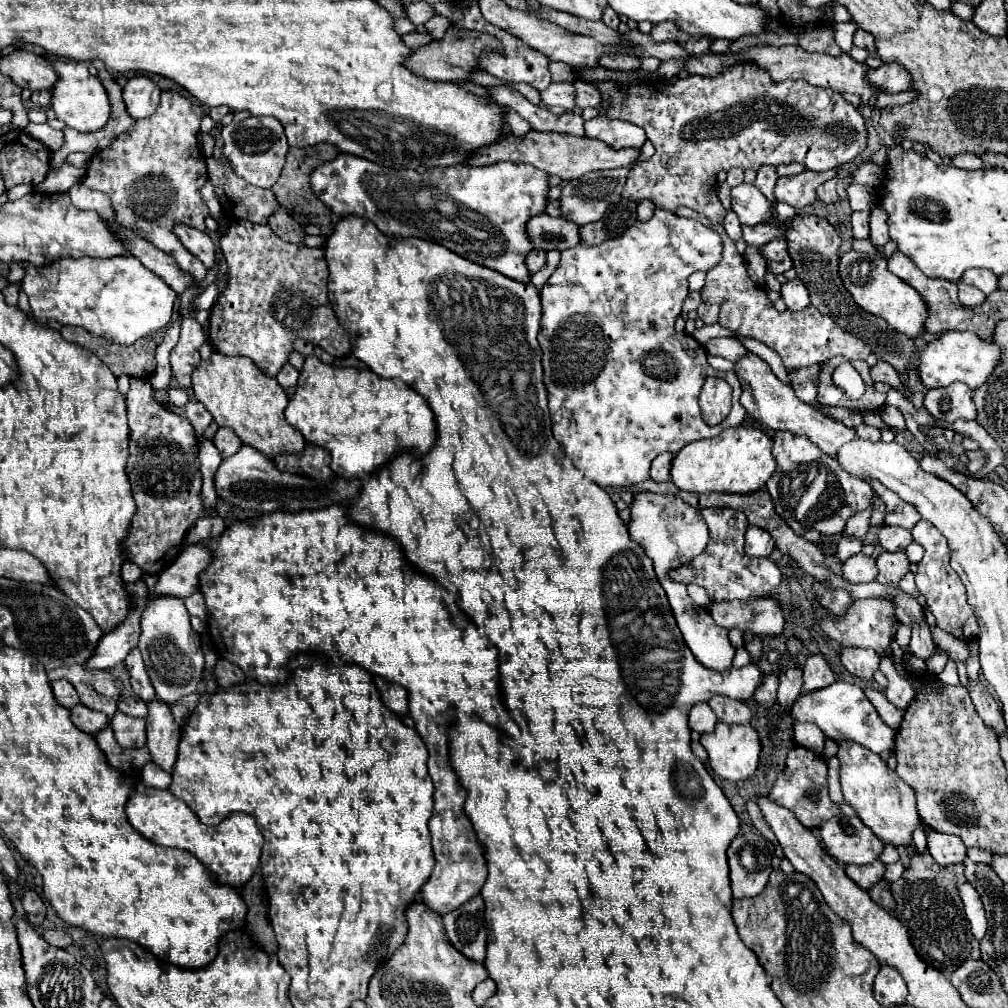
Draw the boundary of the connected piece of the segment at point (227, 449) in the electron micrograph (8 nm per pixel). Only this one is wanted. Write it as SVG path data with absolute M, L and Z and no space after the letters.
M218 429L212 443L216 445L216 449L220 451L220 455L226 459L230 455L234 455L240 447L242 447L242 441L236 437L236 433L232 429Z

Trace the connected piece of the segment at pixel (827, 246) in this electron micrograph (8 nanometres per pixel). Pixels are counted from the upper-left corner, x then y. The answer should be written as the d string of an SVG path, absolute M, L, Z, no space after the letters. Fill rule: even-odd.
M798 215L790 223L790 233L788 233L788 251L794 259L794 269L798 277L804 281L806 289L810 291L812 305L824 313L830 315L838 327L844 327L844 331L858 335L858 339L864 339L864 343L870 345L872 353L880 359L892 365L898 373L906 373L908 369L916 367L918 359L918 349L914 341L898 331L892 331L884 319L868 315L862 307L856 307L856 301L848 291L844 291L840 273L838 273L838 247L840 247L840 235L838 231L824 219L812 217L812 215ZM798 237L798 239L796 239Z

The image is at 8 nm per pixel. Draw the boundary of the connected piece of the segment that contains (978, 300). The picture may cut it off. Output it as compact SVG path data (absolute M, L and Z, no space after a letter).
M958 283L958 299L960 299L960 303L962 303L964 307L978 307L978 305L984 303L986 295L984 295L980 289L972 287L972 285Z

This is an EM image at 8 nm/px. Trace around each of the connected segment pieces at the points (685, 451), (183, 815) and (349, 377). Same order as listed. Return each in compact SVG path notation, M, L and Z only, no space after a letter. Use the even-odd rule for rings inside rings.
M728 427L718 437L702 439L688 443L676 453L672 461L672 481L682 491L690 493L740 493L746 495L750 491L758 491L766 485L776 469L776 461L770 453L772 437L756 427Z
M146 787L142 793L138 791L128 799L126 815L130 825L152 843L162 847L178 847L192 853L210 873L222 879L222 885L236 889L244 887L260 863L264 839L258 831L256 819L248 813L232 813L218 827L208 827L200 823L182 799L176 799L170 791Z
M314 355L306 357L304 361L296 393L286 407L286 421L296 427L308 443L328 449L332 455L334 473L344 479L362 479L374 469L378 469L378 465L390 461L400 451L414 451L418 455L424 455L430 451L436 439L436 423L432 409L428 407L426 399L412 387L408 387L404 381L376 377L370 369L326 365Z

